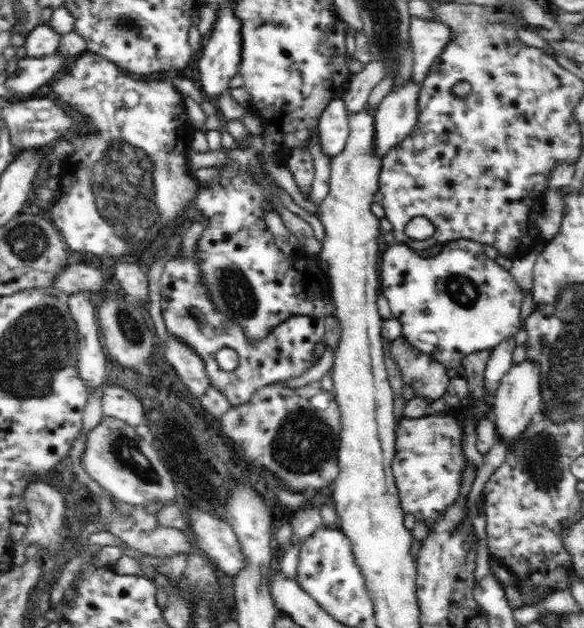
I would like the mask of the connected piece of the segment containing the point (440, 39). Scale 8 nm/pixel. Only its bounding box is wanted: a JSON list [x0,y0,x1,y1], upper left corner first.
[409,16,453,82]

